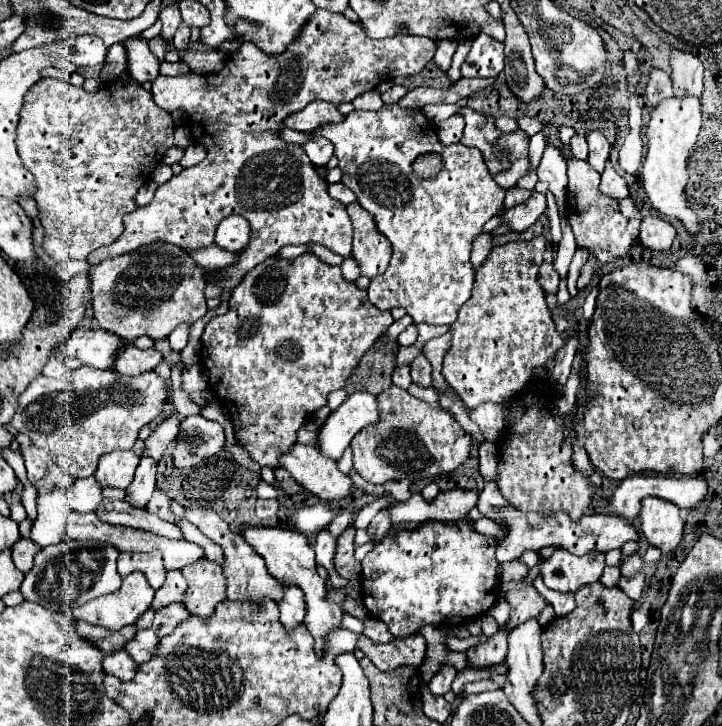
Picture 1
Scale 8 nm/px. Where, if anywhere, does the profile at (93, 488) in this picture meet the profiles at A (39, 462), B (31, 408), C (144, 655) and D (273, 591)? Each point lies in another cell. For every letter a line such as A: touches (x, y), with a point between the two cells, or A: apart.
A: apart
B: touches (83, 477)
C: apart
D: apart

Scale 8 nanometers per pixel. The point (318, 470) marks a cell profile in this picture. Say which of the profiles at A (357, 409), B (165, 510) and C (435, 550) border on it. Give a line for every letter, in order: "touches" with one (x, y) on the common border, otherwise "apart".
A: touches (325, 455)
B: apart
C: apart

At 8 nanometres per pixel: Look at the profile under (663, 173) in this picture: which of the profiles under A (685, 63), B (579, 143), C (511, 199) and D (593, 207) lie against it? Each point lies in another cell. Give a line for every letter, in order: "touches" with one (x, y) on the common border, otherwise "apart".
A: touches (688, 95)
B: apart
C: apart
D: apart

